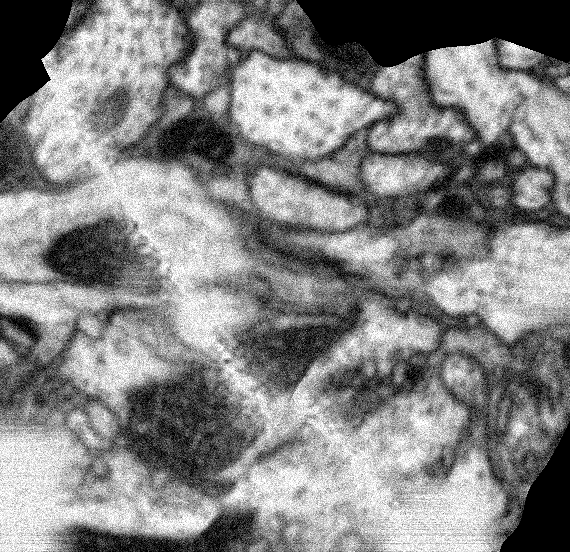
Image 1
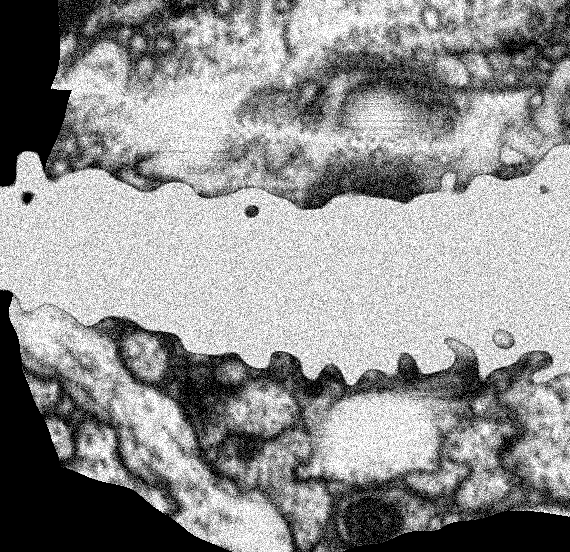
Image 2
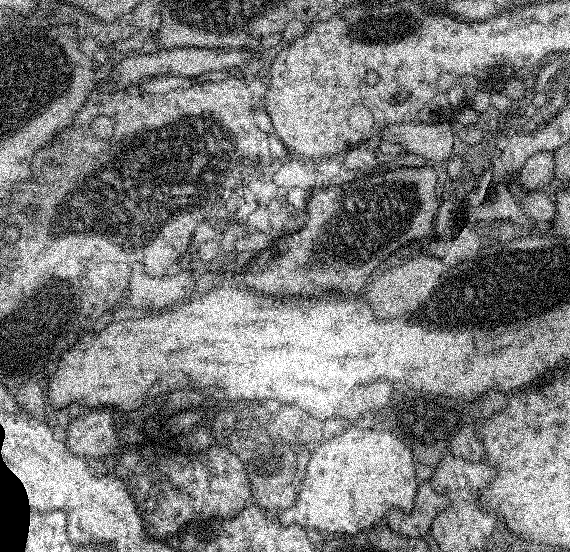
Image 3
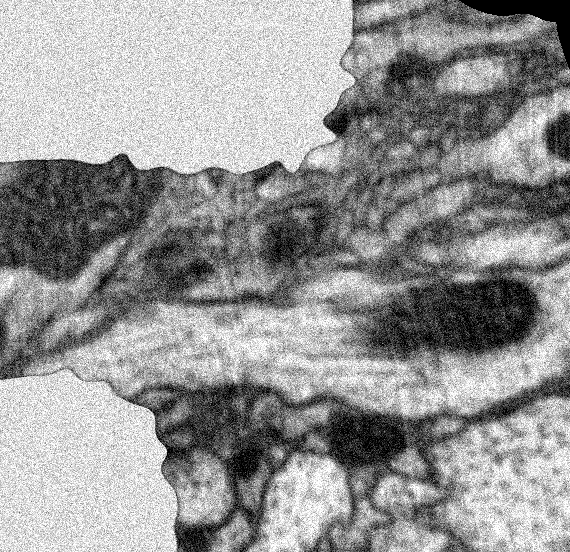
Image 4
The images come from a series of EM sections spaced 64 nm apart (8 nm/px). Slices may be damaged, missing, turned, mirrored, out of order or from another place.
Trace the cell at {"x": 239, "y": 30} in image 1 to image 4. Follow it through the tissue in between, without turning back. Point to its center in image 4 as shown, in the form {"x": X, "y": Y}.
{"x": 347, "y": 538}

